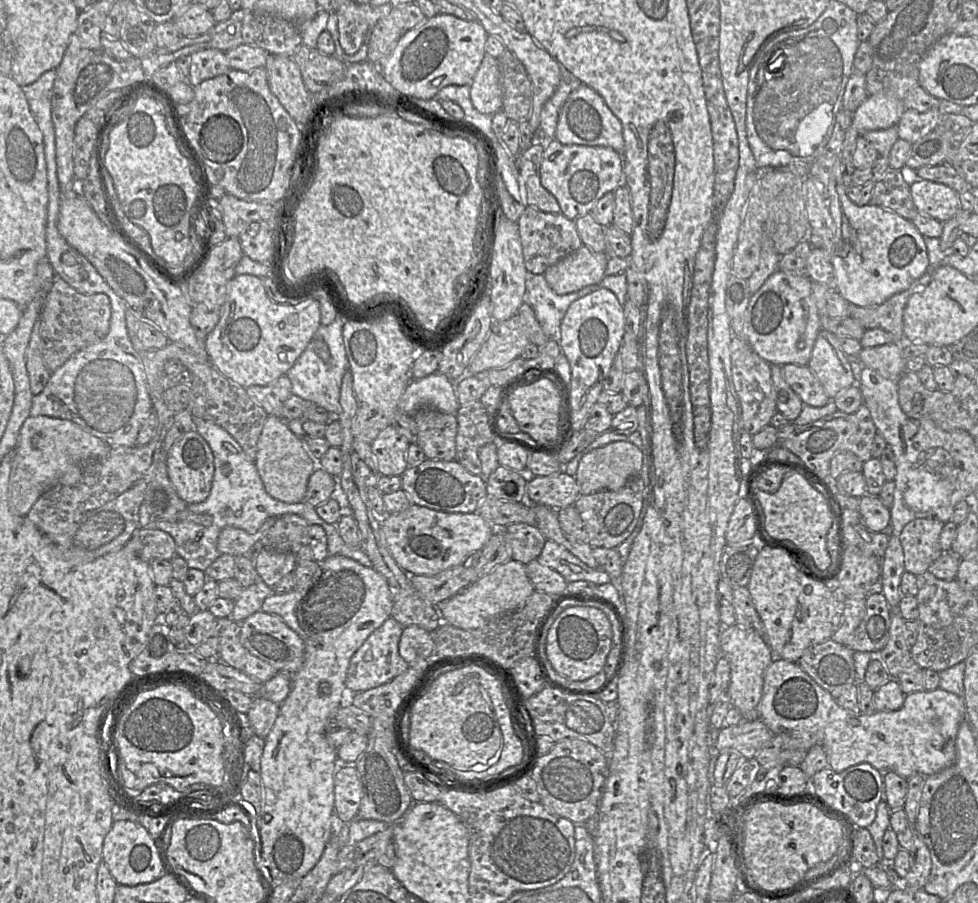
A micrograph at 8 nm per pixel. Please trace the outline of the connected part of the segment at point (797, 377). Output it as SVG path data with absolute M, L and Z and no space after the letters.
M784 364L782 365L782 374L785 381L798 394L805 405L823 407L832 400L807 365Z

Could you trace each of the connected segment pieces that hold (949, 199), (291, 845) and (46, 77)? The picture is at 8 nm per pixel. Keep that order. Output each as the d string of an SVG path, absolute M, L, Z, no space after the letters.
M918 179L910 184L910 192L917 211L941 223L962 210L959 193L942 183Z
M328 556L320 563L311 584L305 589L292 590L287 594L274 594L266 598L261 606L261 611L279 616L294 632L296 632L304 643L304 662L301 668L292 675L292 687L288 697L279 705L278 717L268 734L264 739L265 745L261 757L260 776L262 779L262 808L260 815L256 819L258 833L262 842L262 851L265 864L274 885L280 885L290 880L300 880L310 872L321 858L327 842L331 837L331 817L334 811L334 776L336 771L346 765L339 760L337 752L327 741L325 731L327 722L331 715L340 707L342 693L346 687L346 675L350 660L355 652L362 646L366 639L378 629L388 618L391 617L393 600L389 590L389 585L385 577L377 572L373 567L367 567L359 562L344 556Z
M56 69L48 70L32 84L22 86L22 90L30 111L43 134L47 180L50 182L51 194L60 197L61 201L61 190L57 177L55 129L51 118L51 97L55 78Z

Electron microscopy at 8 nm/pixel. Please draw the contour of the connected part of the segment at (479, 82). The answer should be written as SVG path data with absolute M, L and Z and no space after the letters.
M486 54L470 83L470 100L478 112L493 115L501 110L502 98L498 60Z

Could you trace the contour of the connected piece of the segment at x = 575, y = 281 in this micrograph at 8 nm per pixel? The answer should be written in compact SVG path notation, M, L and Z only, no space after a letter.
M582 244L581 247L549 266L543 276L551 289L564 295L598 284L605 276L608 262L606 253L597 253Z

